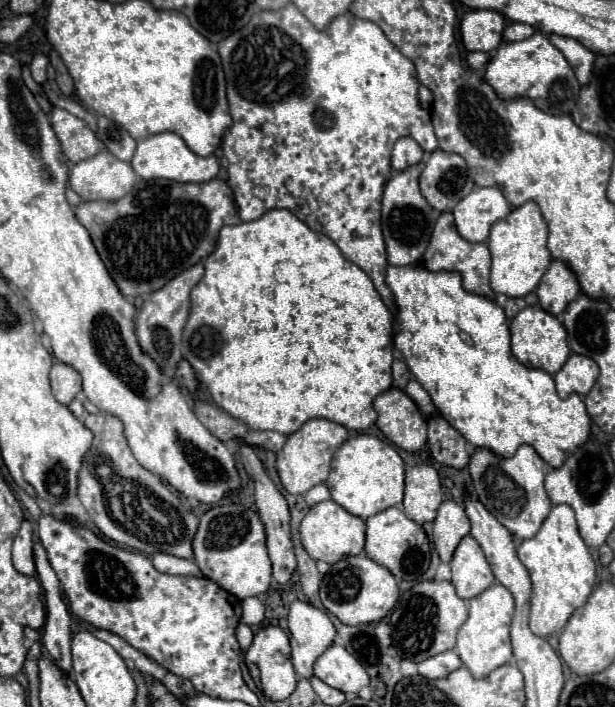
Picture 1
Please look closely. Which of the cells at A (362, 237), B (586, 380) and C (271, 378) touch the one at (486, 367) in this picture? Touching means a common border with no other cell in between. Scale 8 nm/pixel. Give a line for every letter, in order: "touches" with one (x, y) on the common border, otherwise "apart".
A: touches (389, 289)
B: touches (560, 395)
C: touches (392, 333)

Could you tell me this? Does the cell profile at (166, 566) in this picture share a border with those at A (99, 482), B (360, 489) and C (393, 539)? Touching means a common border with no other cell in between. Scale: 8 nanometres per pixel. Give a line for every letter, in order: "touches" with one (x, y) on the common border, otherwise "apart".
A: touches (171, 555)
B: apart
C: apart

